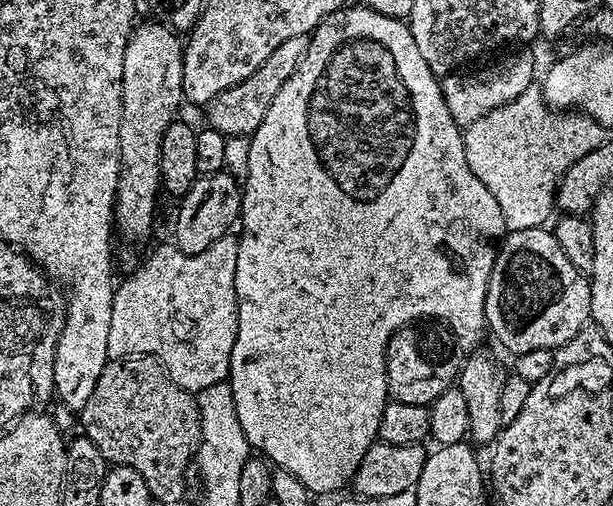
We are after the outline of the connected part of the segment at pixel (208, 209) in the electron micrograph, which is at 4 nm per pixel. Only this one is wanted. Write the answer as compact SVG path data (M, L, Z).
M226 170L199 176L194 186L181 197L180 204L183 205L175 216L173 243L185 254L201 254L201 250L209 250L209 246L213 246L215 240L228 235L234 224L236 227L243 207L240 181Z

